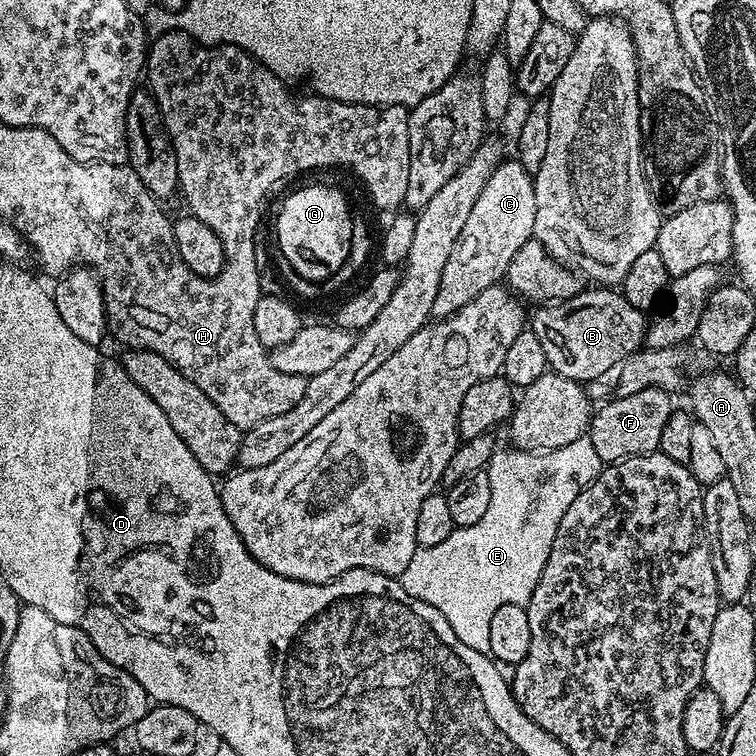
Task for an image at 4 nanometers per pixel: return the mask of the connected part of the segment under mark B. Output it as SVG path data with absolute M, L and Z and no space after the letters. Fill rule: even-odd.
M587 288L568 300L545 303L530 316L530 331L541 343L549 369L562 378L581 382L598 378L614 362L641 351L646 340L646 316L641 309L630 306L619 291Z

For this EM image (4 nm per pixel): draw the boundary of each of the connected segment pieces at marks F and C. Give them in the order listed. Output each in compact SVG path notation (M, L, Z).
M643 388L626 398L601 403L595 409L586 433L586 439L594 446L594 454L598 454L598 458L605 465L610 465L617 460L657 451L662 430L666 427L666 418L670 418L674 410L672 399L665 388Z
M505 159L498 164L484 184L466 226L450 250L446 268L442 270L442 282L438 282L438 296L434 298L432 316L443 318L453 316L466 306L482 290L492 284L499 284L507 277L514 254L522 250L527 240L533 239L536 231L536 185L533 173L520 165L519 159Z

